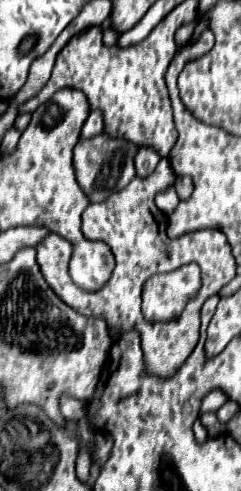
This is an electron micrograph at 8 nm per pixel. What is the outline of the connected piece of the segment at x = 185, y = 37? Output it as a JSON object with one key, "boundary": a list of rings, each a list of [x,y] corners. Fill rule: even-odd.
{"boundary":[[[191,21],[189,25],[183,25],[183,27],[177,31],[177,35],[175,35],[175,41],[177,41],[177,45],[185,45],[185,43],[191,39],[195,25],[197,25],[197,21]]]}

